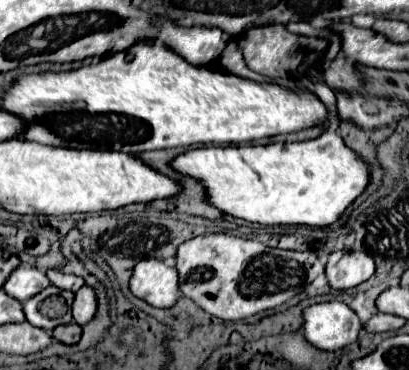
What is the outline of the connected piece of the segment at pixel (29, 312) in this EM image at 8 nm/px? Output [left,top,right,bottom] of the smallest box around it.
[23,284,75,332]

